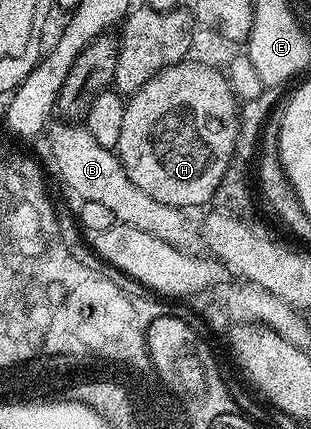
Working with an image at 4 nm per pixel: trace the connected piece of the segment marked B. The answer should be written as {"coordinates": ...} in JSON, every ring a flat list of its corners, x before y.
{"coordinates":[[61,123,65,125,50,124,47,129,49,137,49,149,53,152,53,161,61,172,61,181,81,201,91,203,103,203,111,210,111,215,117,217,118,222,130,225,139,231,147,231,147,235,155,235,155,239,163,239,163,243,171,243,171,247,186,251,196,250,199,245,199,229,193,226,193,221,186,210,176,209,173,205,159,203,147,195,147,191,139,191,131,179,127,179,127,171,123,171,123,163,117,158,116,152,107,147,99,147,99,142,91,136,91,131,85,129,81,123]]}

